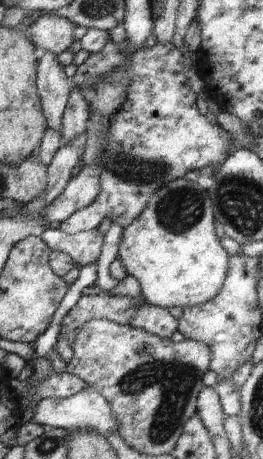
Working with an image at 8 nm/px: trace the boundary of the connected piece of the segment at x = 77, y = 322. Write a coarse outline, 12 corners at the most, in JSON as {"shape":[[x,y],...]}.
{"shape":[[143,293],[84,295],[66,316],[61,336],[73,352],[80,328],[101,318],[130,325]]}

